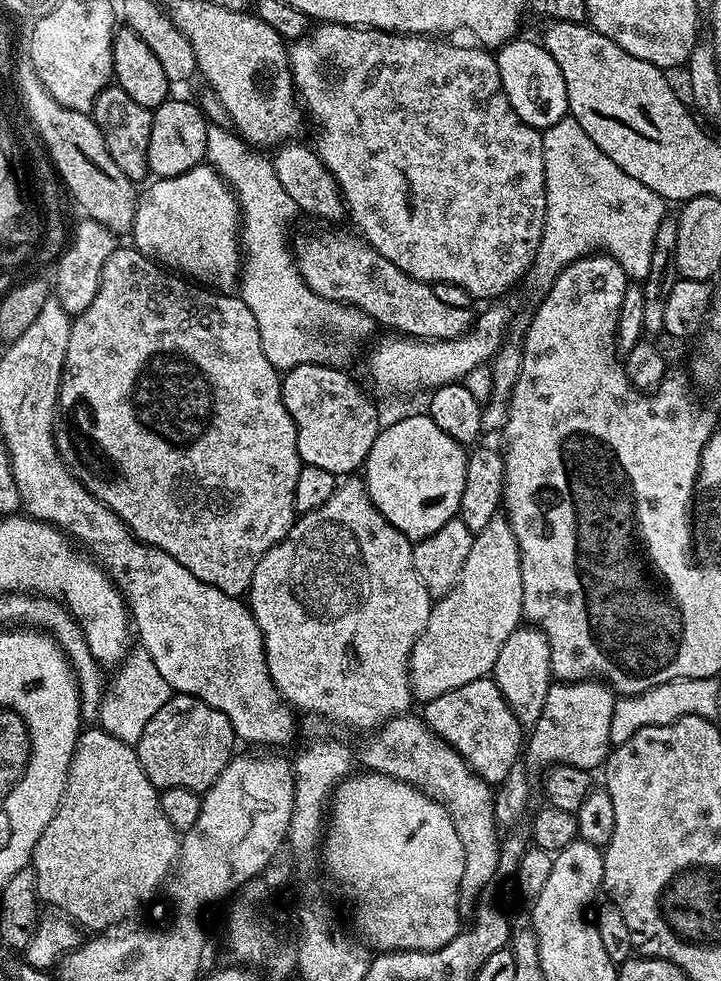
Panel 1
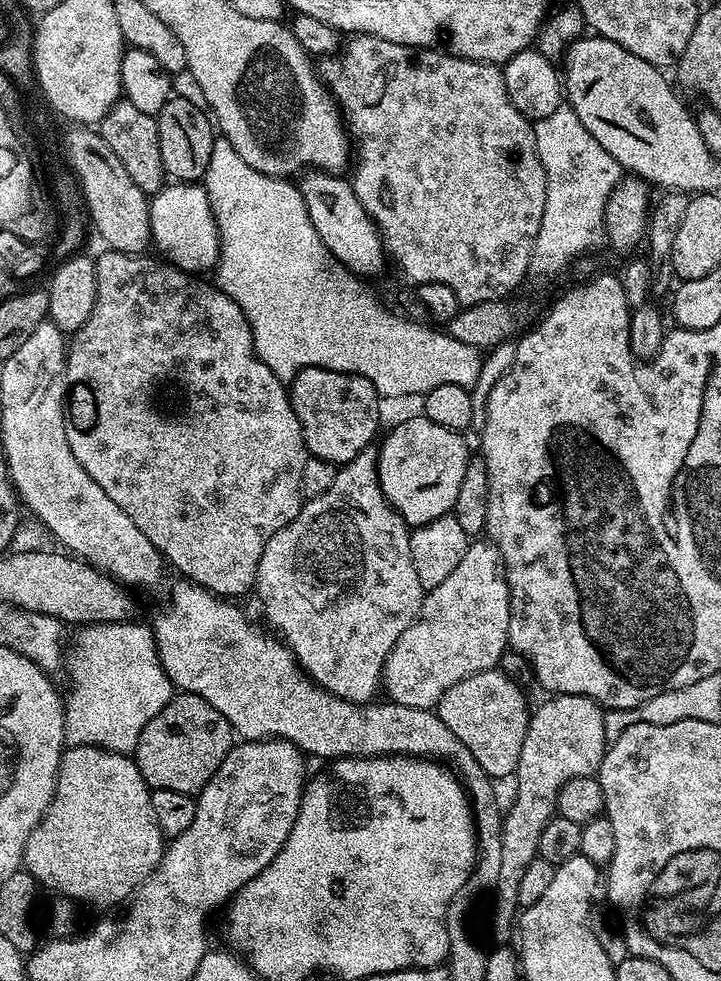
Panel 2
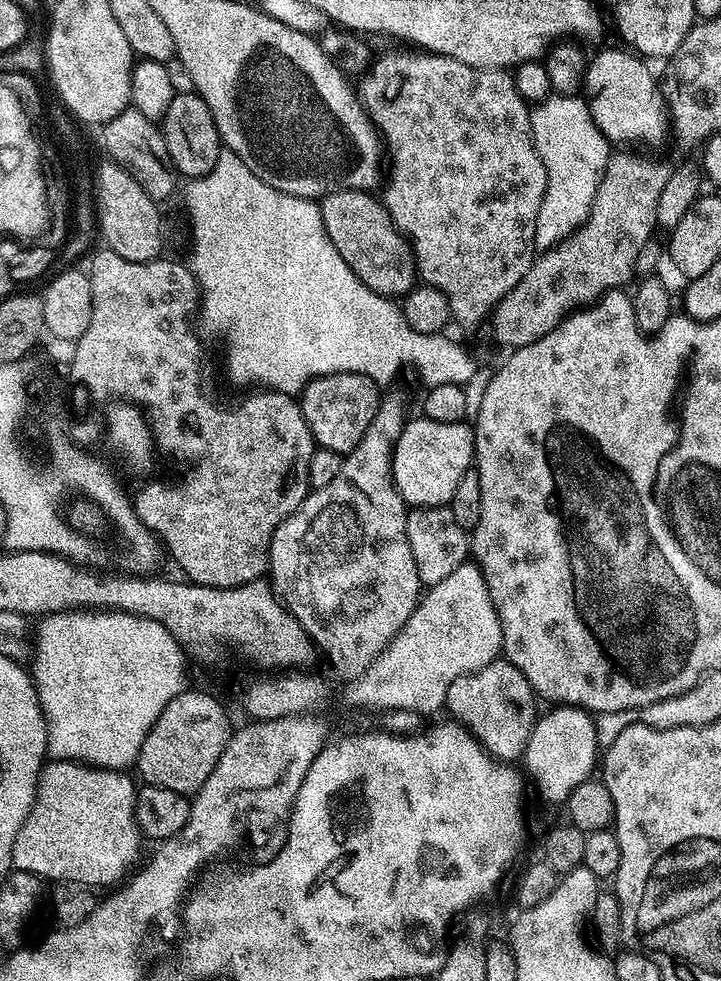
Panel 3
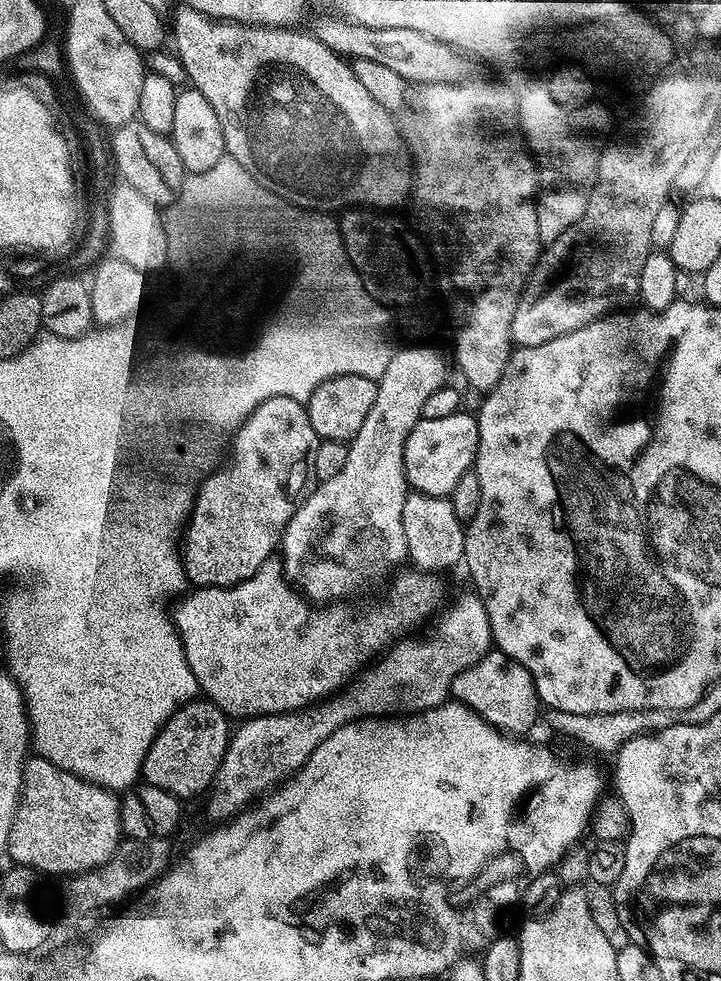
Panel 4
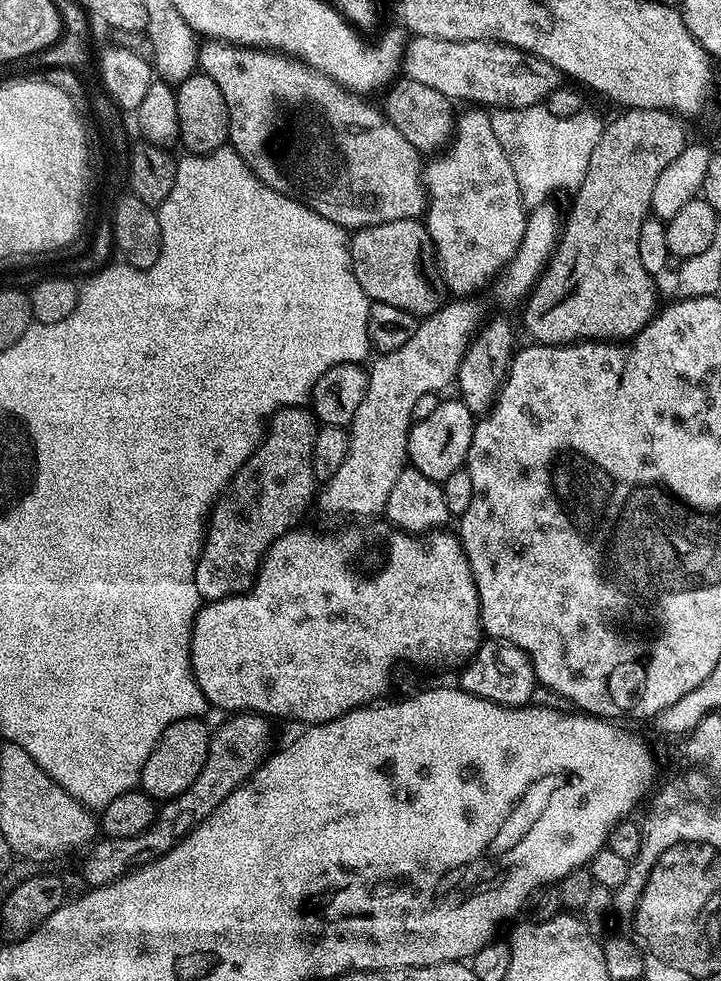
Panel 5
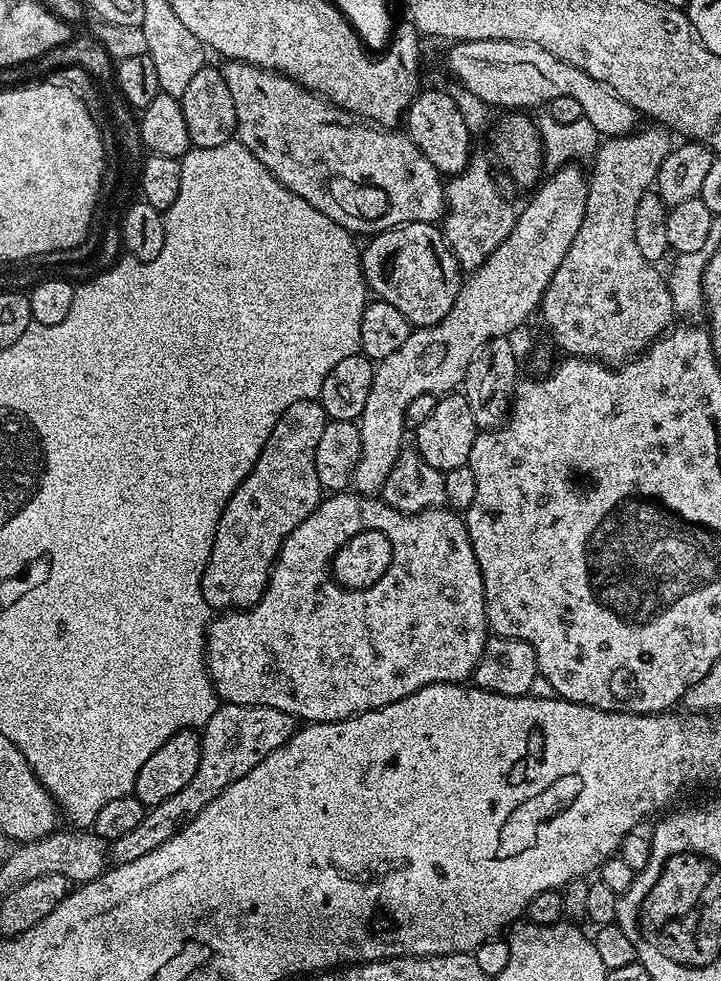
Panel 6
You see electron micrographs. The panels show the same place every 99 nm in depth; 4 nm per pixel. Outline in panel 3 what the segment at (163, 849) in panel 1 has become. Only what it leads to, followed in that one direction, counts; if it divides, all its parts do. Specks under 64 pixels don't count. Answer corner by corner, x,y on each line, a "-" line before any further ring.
52,760
45,763
40,770
40,777
36,779
36,797
32,802
32,808
28,811
28,816
20,823
18,834
14,838
14,846
12,847
12,866
13,869
21,872
33,872
38,877
48,882
59,882
69,880
75,884
86,884
95,886
95,884
112,884
108,886
116,886
125,879
126,871
124,868
131,869
132,863
136,860
136,851
140,848
142,837
140,829
136,827
136,815
134,814
134,806
136,805
136,789
137,785
132,784
132,780
120,770
111,768
94,768
86,764
77,764
74,760

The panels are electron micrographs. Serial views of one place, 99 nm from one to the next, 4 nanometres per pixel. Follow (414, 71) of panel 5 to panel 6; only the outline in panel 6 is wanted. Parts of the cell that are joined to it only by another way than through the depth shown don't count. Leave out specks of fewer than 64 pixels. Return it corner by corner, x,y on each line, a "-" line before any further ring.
465,40
453,43
449,48
452,49
448,52
448,68
453,78
484,104
497,104
504,108
500,110
529,110
565,96
577,100
584,111
584,119
600,132
601,137
627,136
637,127
636,109
618,98
606,82
590,78
586,70
562,62
562,58
550,54
550,50
542,50
542,46
523,44
521,40

